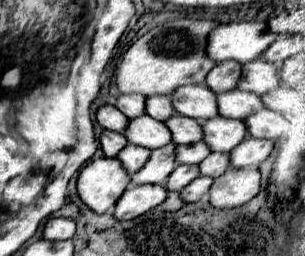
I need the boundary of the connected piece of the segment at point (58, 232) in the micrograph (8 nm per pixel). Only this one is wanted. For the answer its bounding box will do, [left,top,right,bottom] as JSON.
[43,218,75,240]

